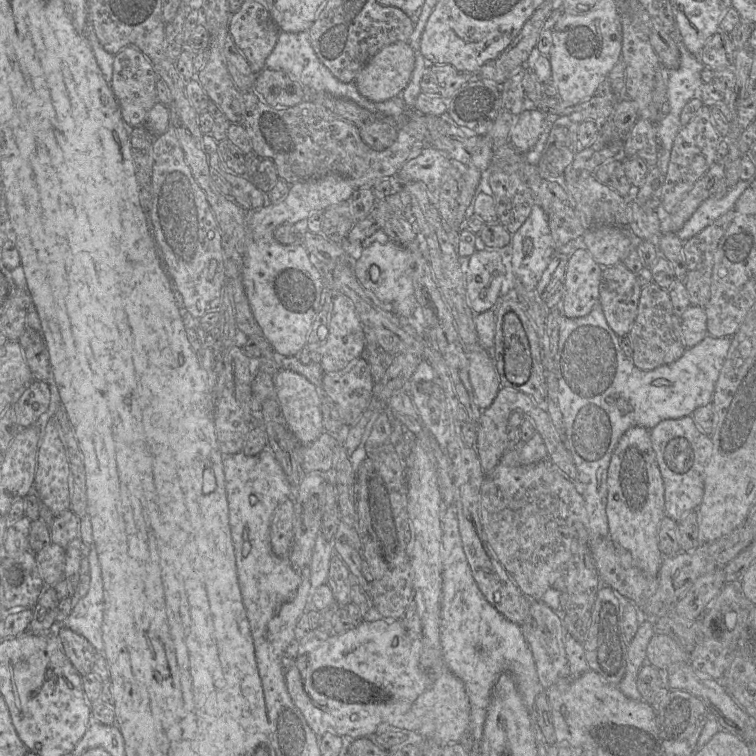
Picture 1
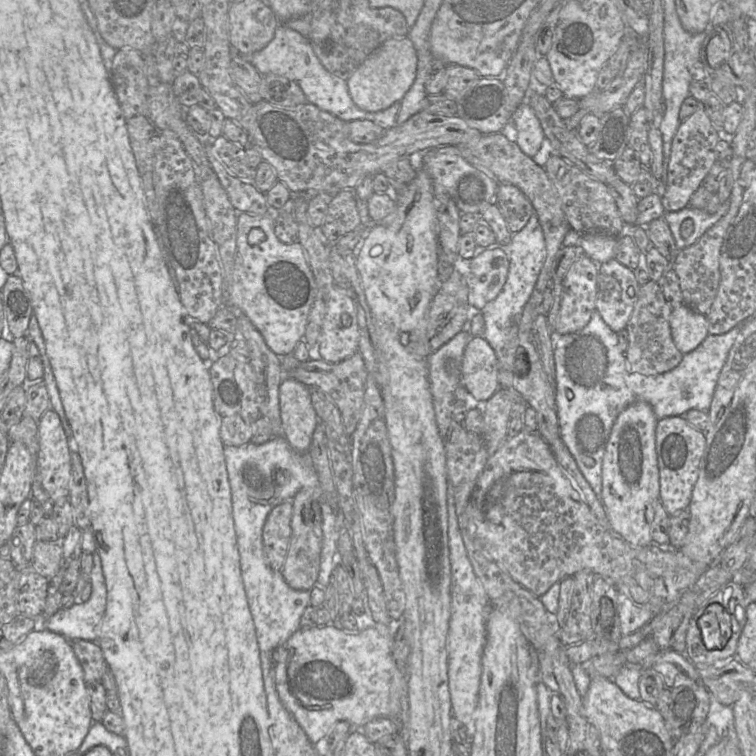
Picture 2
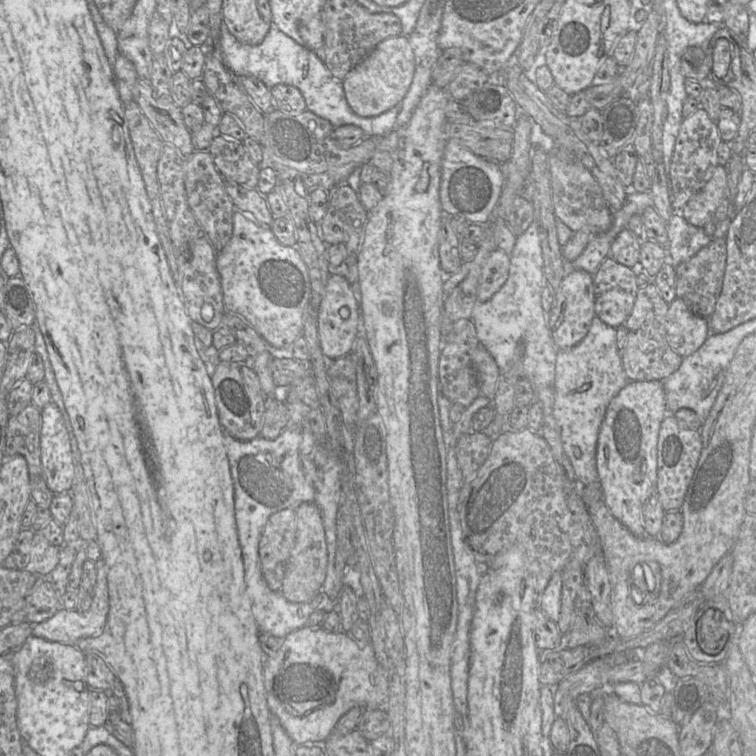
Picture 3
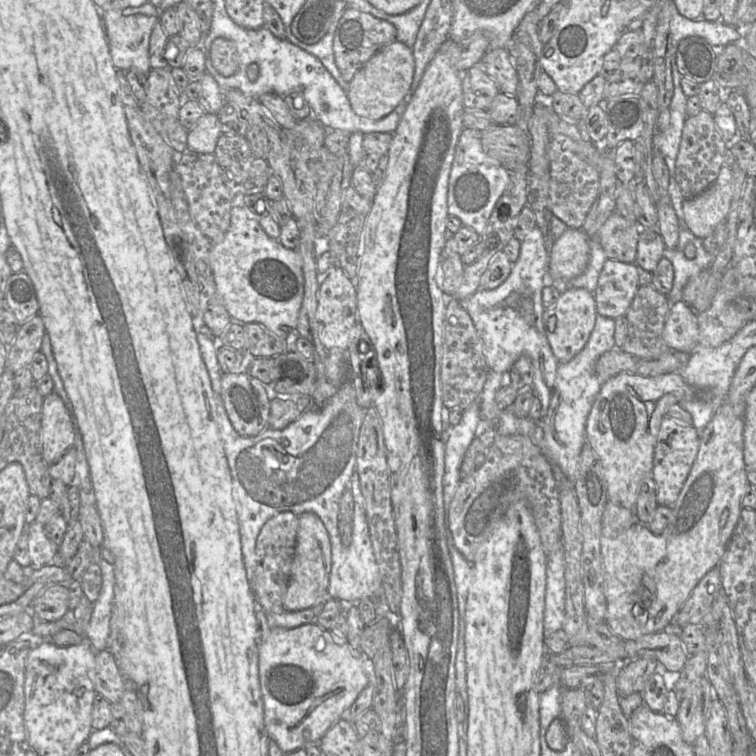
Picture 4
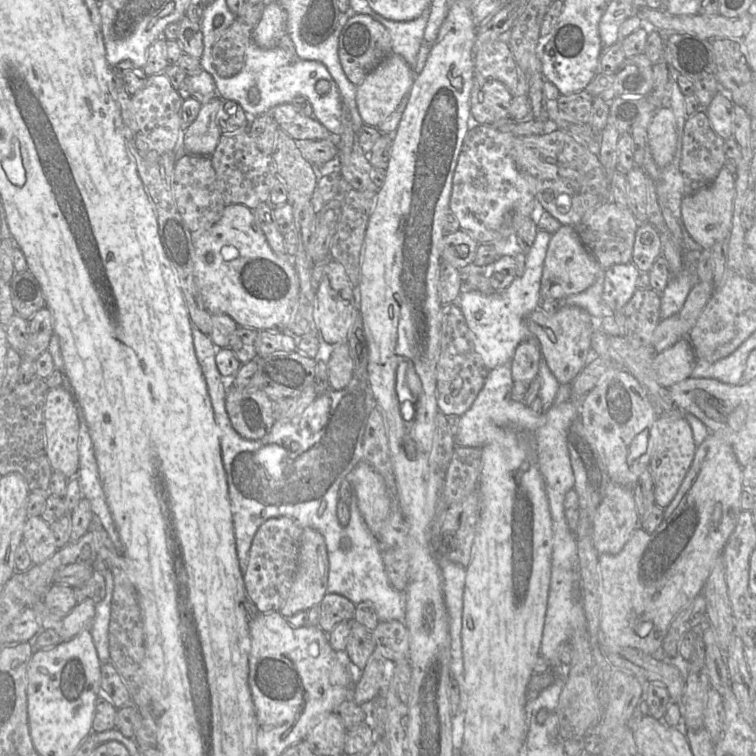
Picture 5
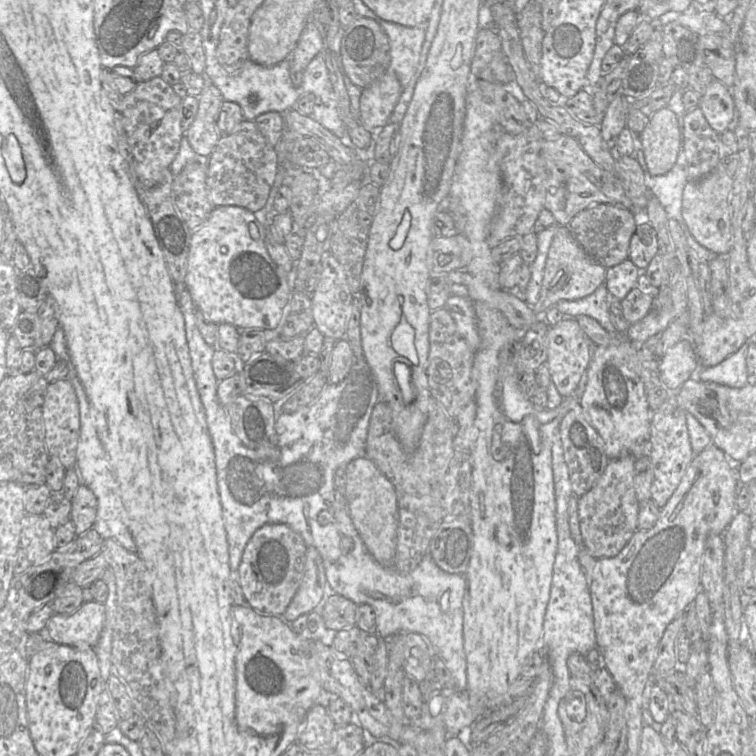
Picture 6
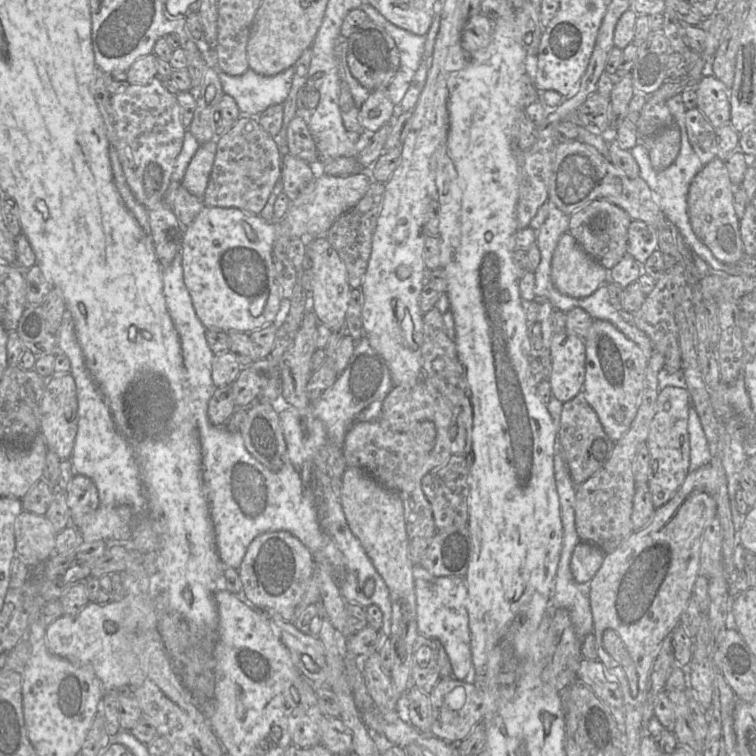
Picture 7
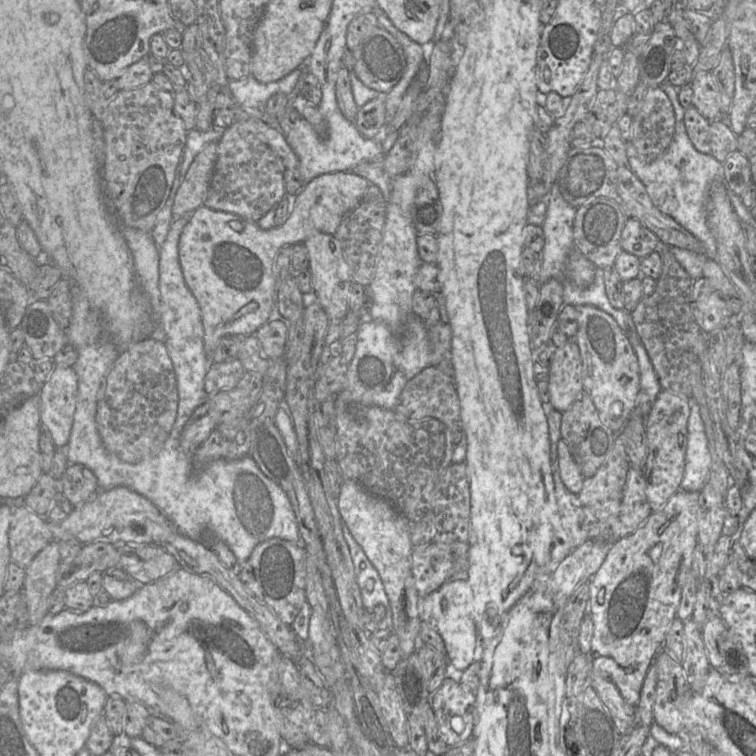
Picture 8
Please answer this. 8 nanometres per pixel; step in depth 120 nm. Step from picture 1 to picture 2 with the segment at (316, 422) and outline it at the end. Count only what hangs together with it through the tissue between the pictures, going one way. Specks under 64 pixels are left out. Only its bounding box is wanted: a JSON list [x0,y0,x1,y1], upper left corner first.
[279,376,320,453]

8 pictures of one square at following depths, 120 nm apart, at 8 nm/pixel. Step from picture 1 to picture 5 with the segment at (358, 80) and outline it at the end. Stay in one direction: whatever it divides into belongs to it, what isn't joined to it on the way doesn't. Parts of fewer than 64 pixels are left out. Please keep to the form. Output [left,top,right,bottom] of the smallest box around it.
[356,52,414,127]

